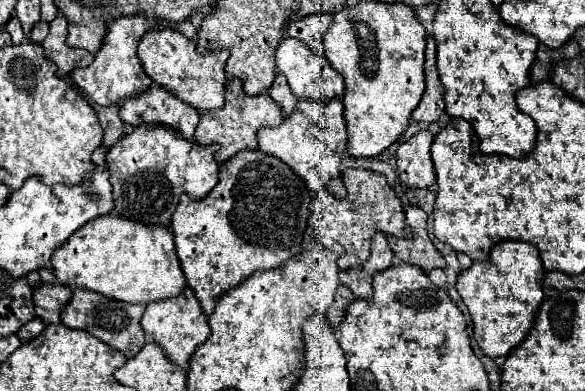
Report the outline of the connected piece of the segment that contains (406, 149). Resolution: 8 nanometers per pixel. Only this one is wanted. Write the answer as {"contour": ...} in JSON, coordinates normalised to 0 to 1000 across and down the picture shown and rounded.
{"contour":[[[716,335],[699,361],[685,366],[679,381],[679,437],[682,458],[699,483],[733,483],[744,473],[744,432],[737,412],[740,345],[733,335]]]}

